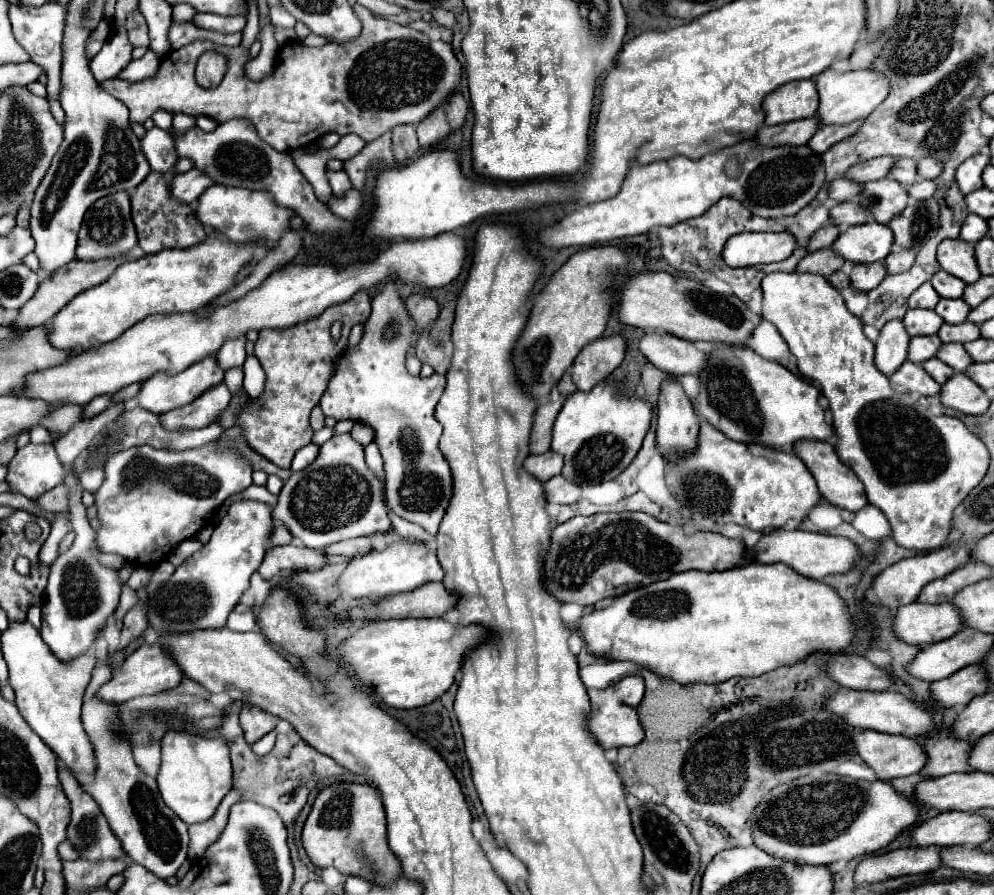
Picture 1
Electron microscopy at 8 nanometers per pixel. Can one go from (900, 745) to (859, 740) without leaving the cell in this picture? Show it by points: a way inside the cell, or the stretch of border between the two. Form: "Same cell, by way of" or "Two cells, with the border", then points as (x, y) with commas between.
Same cell, by way of (880, 743)

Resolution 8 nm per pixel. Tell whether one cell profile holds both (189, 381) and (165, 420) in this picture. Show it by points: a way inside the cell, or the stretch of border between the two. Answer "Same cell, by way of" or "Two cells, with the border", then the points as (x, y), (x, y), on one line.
Two cells, with the border (159, 415), (191, 404), (210, 388), (223, 383)

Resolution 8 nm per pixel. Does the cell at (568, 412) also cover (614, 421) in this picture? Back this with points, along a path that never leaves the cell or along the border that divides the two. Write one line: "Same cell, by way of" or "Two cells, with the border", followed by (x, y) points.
Same cell, by way of (615, 418)

